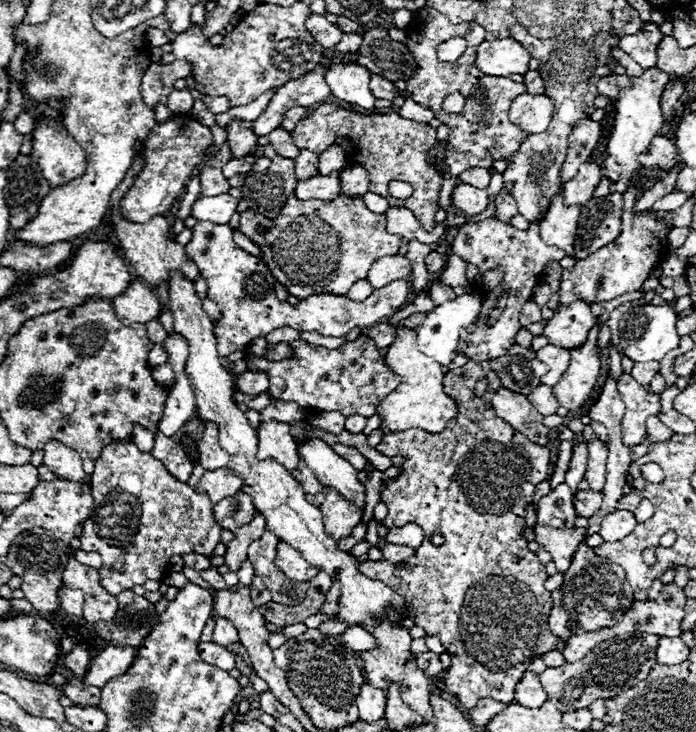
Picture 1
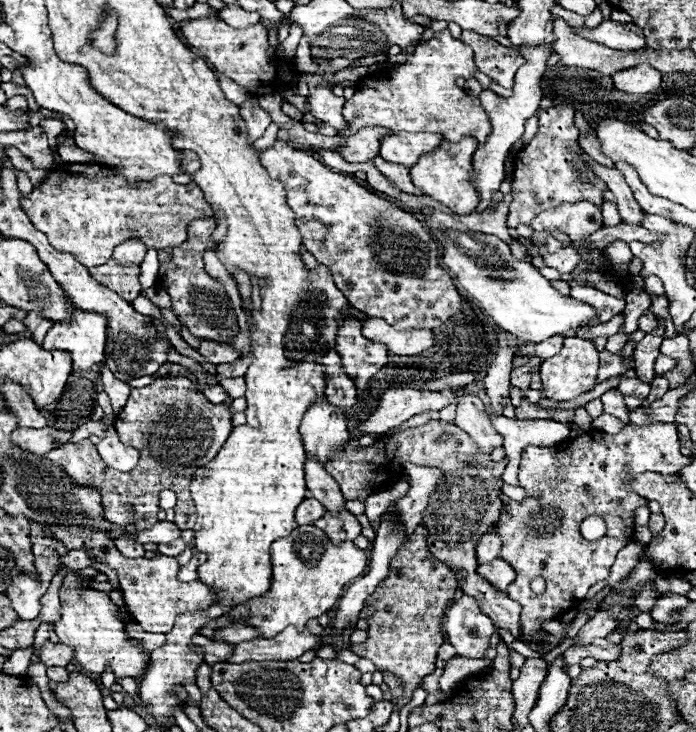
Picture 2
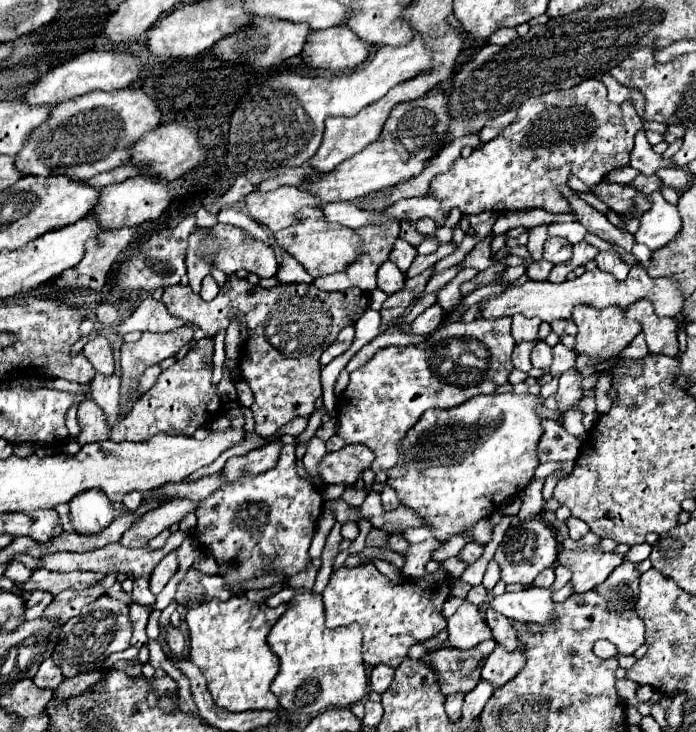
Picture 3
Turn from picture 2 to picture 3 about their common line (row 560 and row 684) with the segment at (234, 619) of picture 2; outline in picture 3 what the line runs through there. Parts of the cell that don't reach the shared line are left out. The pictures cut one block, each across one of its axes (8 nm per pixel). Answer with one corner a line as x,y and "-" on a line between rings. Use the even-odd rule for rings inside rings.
298,592
290,604
288,610
280,616
280,620
272,626
268,634
268,644
272,652
280,658
280,670
272,682
272,692
276,694
280,706
298,716
316,716
318,712
324,712
328,708
348,708
356,702
360,702
366,696
366,668
360,654
360,630
352,628
336,628
328,630
324,626
324,606
322,596
316,596
312,592

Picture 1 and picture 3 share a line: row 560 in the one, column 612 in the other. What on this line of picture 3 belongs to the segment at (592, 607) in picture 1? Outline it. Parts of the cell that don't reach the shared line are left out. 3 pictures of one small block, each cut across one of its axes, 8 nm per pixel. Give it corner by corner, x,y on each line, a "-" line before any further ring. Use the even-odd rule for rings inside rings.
622,562
600,586
596,586
594,592
606,598
608,610
634,610
638,602
638,578
640,572
636,564

